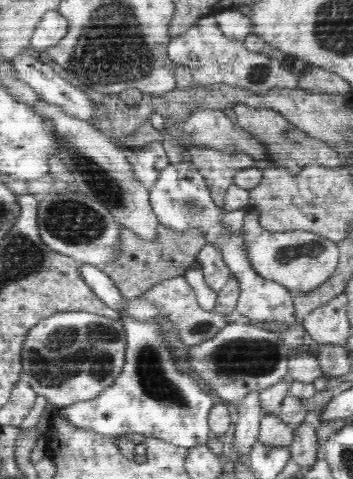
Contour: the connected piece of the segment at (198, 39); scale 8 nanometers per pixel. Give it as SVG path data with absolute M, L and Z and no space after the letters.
M211 16L198 18L198 21L176 39L171 39L167 55L172 65L182 65L192 70L192 86L212 87L212 85L228 85L247 89L255 95L265 94L274 87L284 89L298 88L299 75L291 72L284 61L270 59L265 54L248 51L245 39L229 39Z

